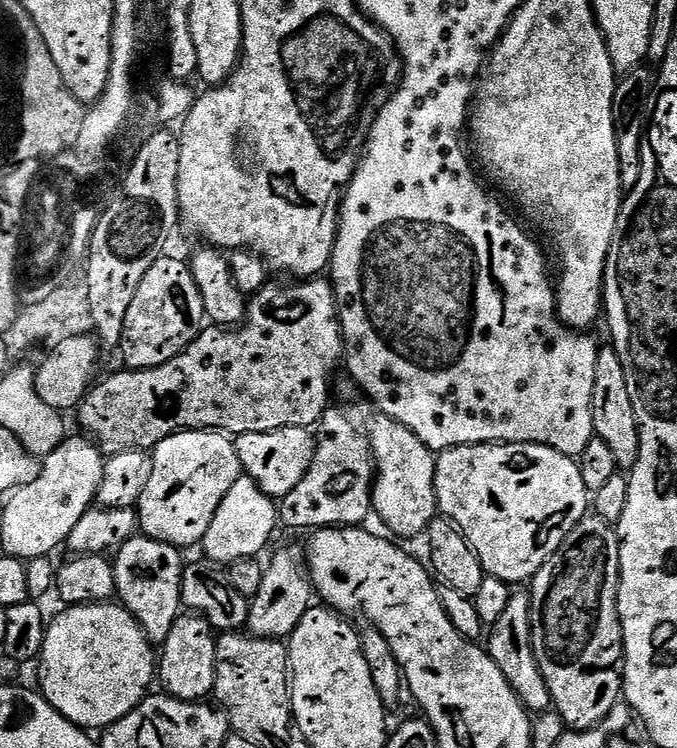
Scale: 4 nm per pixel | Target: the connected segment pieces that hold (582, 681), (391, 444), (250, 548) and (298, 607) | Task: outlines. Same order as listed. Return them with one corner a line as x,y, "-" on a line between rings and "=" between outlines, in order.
595,514
585,516
584,521
562,542
562,546
551,556
538,570
538,574
530,581
530,595
532,597
532,649
534,658
542,670
542,678
546,678
546,690
550,690
552,708
561,716
565,725
573,732
585,732
588,728
598,726
614,710
616,705
621,703
622,689
624,686
624,635
620,625
620,615
618,614
618,590
620,589
620,539
616,536
613,525
607,524
605,520
=
383,414
377,417
372,428
367,429
368,438
372,442
372,458
376,461
372,485
373,513
377,517
380,515
381,522
393,532
393,537
423,537
429,524
438,516
436,456
406,426
=
242,474
238,482
230,486
226,498
222,498
222,506
218,506
214,522
210,522
210,530
206,530
204,535
202,549
209,556
205,557
216,566
250,560
261,555
259,552
267,546
275,528
278,528
277,501
265,494
251,478
=
280,548
273,554
272,561
264,568
262,586
248,605
247,635
256,636
259,640
287,641
298,622
302,622
309,608
313,607
314,589
301,560
301,549
299,552
296,548

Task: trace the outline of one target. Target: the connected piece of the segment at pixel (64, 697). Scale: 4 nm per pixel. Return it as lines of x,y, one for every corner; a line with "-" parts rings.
105,602
103,604
77,604
75,606
65,607
64,612
60,612
56,617
51,617
50,623
47,625
44,634
44,645
38,657
38,665
40,664
40,685
38,691
41,696
46,698
46,702
50,702
50,706
54,706
54,710
58,710
58,714
62,714
70,722
74,722
85,730
103,730
111,726
114,722
118,722
122,718
126,718
126,714
130,714
130,710
134,710
144,701
144,697
149,695
148,688
158,676
158,656
154,651
153,645
148,643
144,637
144,631
140,629
140,624
128,611
119,603

